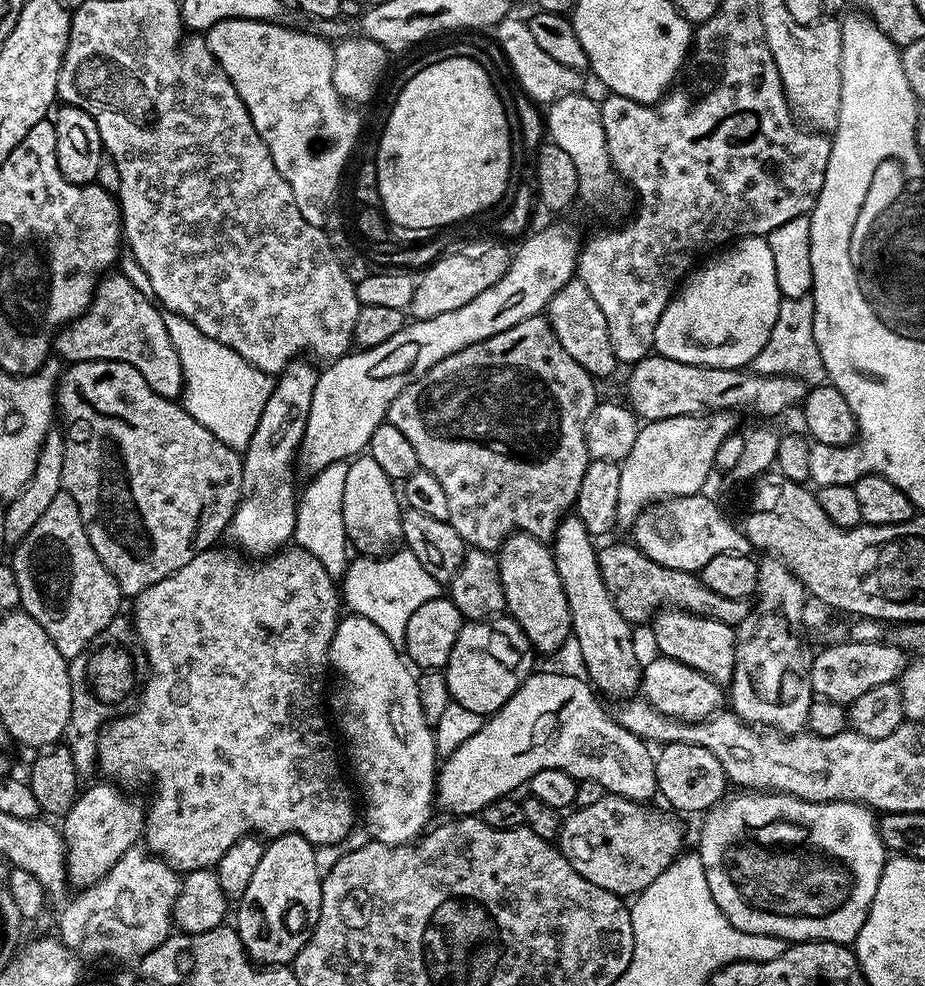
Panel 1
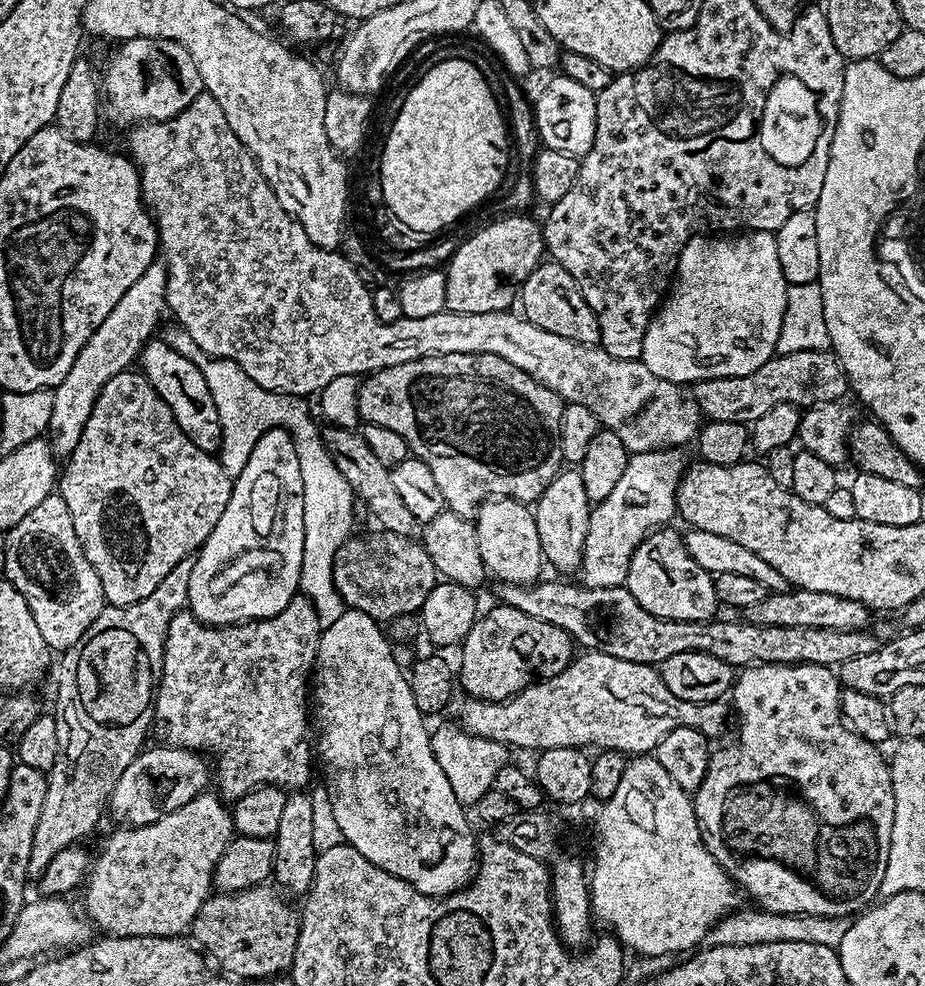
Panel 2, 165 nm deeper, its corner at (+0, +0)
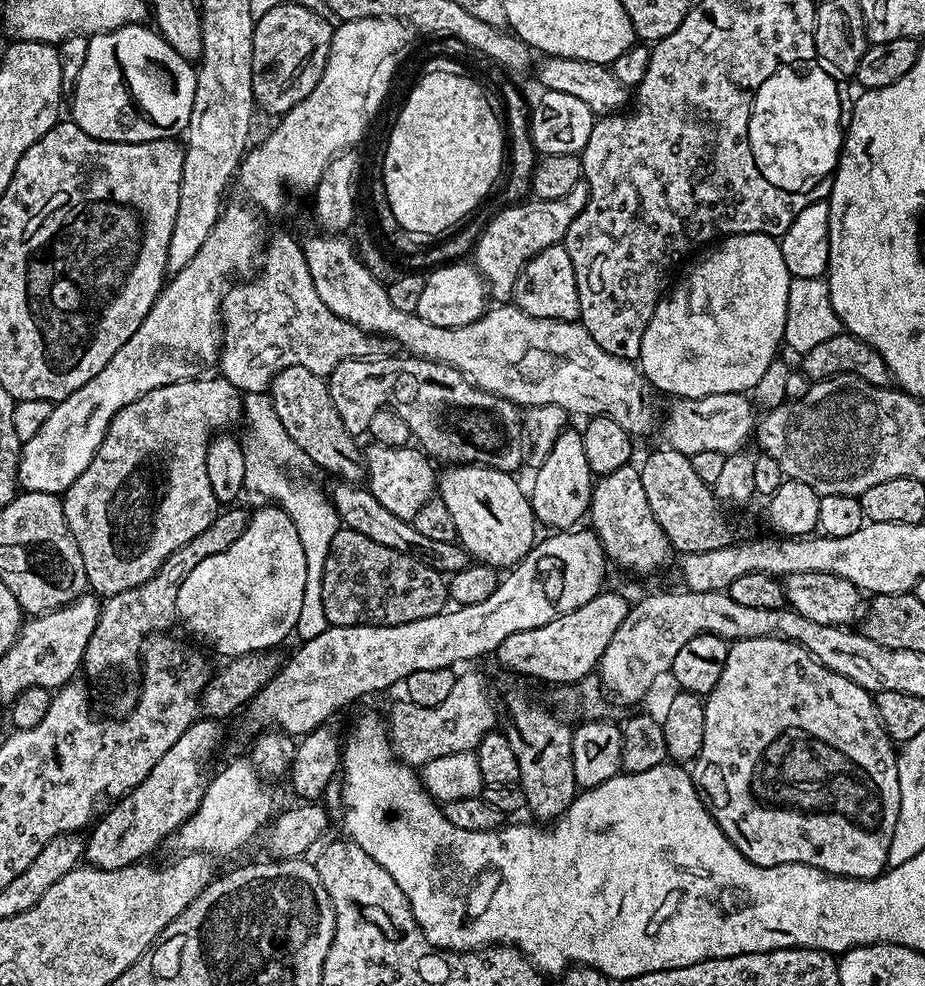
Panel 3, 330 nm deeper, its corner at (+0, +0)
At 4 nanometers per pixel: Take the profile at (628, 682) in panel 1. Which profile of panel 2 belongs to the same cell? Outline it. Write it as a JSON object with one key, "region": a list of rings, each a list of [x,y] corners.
{"region":[[[561,470],[552,479],[550,486],[534,505],[534,515],[538,526],[538,542],[544,551],[545,561],[560,572],[575,573],[582,562],[586,546],[586,530],[590,526],[593,505],[586,498],[586,486],[582,486],[579,471]]]}

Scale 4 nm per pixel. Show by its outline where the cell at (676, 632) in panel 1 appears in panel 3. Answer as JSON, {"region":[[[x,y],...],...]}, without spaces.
{"region":[[[630,462],[593,483],[591,520],[591,531],[604,547],[605,557],[628,572],[656,572],[667,562],[668,555],[673,555],[672,543],[666,538],[662,526],[658,526],[650,502],[646,502],[646,490],[642,490],[640,469],[635,463]]]}

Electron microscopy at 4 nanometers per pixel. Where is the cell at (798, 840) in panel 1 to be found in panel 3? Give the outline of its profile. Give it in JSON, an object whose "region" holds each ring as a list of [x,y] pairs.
{"region":[[[780,636],[746,638],[735,641],[729,647],[726,654],[726,670],[722,670],[718,686],[714,686],[712,693],[704,700],[704,713],[706,727],[702,730],[702,750],[690,764],[692,781],[700,801],[706,806],[714,822],[718,822],[722,834],[730,838],[730,842],[747,860],[758,866],[805,864],[835,876],[849,876],[859,880],[873,880],[889,867],[890,838],[894,834],[900,809],[897,749],[878,718],[873,693],[850,682],[850,678],[842,678],[842,674],[834,674],[834,670],[822,666],[822,662],[818,662],[792,640],[784,640]]]}

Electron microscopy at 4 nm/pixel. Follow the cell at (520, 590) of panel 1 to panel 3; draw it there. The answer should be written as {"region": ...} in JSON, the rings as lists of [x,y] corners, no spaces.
{"region":[[[458,464],[443,469],[438,476],[438,498],[446,502],[454,518],[456,540],[473,561],[507,570],[537,543],[538,521],[532,512],[529,493],[520,489],[513,473],[481,464]]]}

